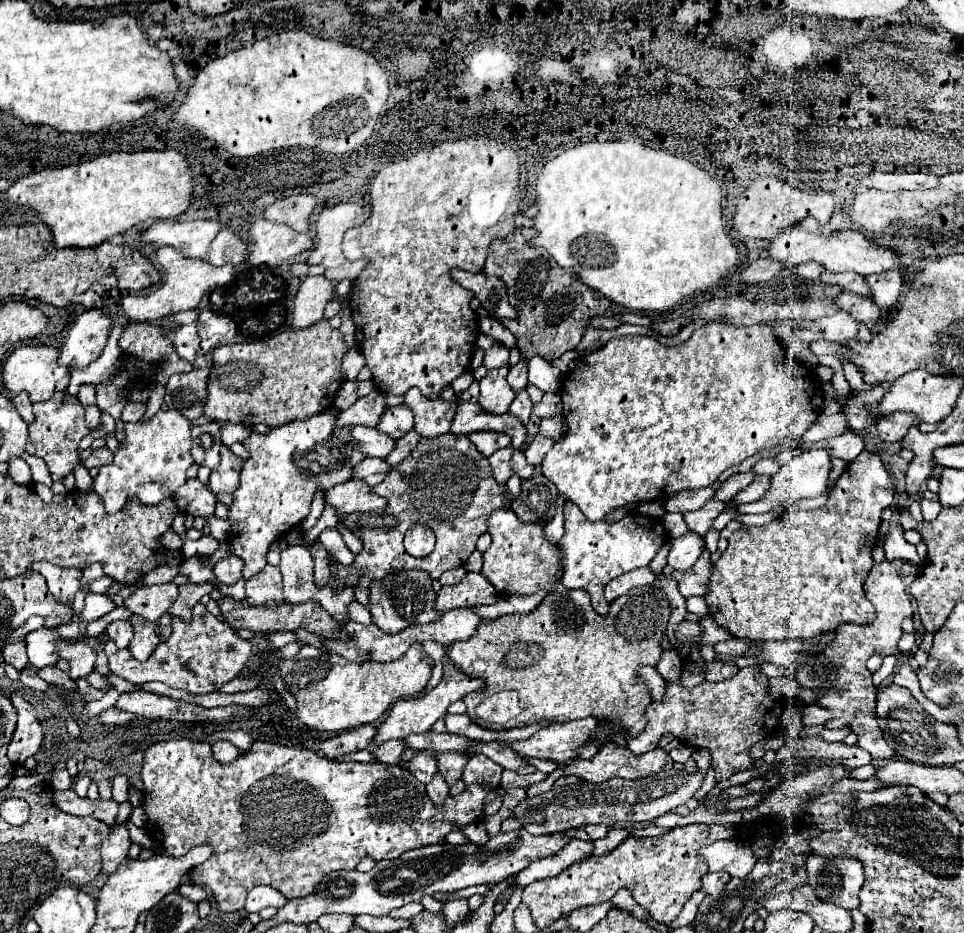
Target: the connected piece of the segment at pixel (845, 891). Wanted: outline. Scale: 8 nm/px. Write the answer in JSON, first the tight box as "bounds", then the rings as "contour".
{"bounds":[807,853,865,899],"contour":[[[845,853],[833,859],[827,859],[825,855],[809,855],[807,877],[819,899],[859,899],[865,881],[859,859]]]}

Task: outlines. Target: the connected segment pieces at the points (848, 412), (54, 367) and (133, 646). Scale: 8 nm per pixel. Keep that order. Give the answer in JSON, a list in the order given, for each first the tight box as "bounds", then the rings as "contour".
[{"bounds":[843,385,887,431],"contour":[[[875,385],[869,391],[857,391],[851,393],[845,403],[843,403],[843,417],[849,429],[861,431],[861,429],[871,429],[873,423],[869,423],[869,415],[877,413],[877,401],[885,395],[887,387],[885,385]]]},{"bounds":[1,345,71,403],"contour":[[[27,345],[27,347],[15,349],[1,371],[3,389],[9,393],[15,393],[15,395],[19,391],[27,391],[31,403],[47,401],[55,391],[65,391],[69,385],[69,373],[71,371],[67,367],[59,365],[57,355],[59,355],[59,351],[55,347],[45,347],[45,345],[39,345],[39,347]]]},{"bounds":[127,615,171,661],"contour":[[[133,615],[129,621],[133,625],[133,639],[127,649],[131,651],[133,659],[137,659],[137,661],[149,659],[149,655],[157,649],[157,645],[171,635],[171,615],[163,615],[161,619],[153,621],[153,623],[149,623],[137,615]]]}]

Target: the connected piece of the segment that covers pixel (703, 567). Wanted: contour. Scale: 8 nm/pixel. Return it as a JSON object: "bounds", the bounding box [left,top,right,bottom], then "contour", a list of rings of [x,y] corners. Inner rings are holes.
{"bounds":[677,551,711,597],"contour":[[[703,551],[699,561],[683,575],[683,579],[677,583],[679,593],[683,597],[695,597],[707,593],[707,583],[711,575],[711,563],[709,563],[709,551]]]}

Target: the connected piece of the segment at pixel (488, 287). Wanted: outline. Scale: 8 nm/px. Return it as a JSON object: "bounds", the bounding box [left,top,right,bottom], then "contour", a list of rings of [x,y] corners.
{"bounds":[451,269,517,319],"contour":[[[453,269],[451,277],[461,287],[471,289],[473,295],[479,299],[479,303],[487,309],[487,313],[493,319],[505,319],[505,317],[513,319],[517,315],[517,311],[513,311],[513,307],[507,301],[507,289],[501,279],[487,277],[483,273],[469,273],[461,269]]]}

